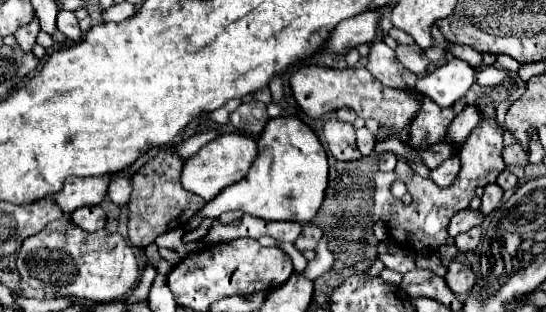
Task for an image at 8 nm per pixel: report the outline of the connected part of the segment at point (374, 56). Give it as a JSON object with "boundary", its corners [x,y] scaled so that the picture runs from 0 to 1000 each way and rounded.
{"boundary":[[[683,135],[676,167],[672,224],[705,276],[712,282],[738,282],[756,288],[756,263],[764,244],[745,224],[723,179],[723,160],[716,160],[705,135]]]}

